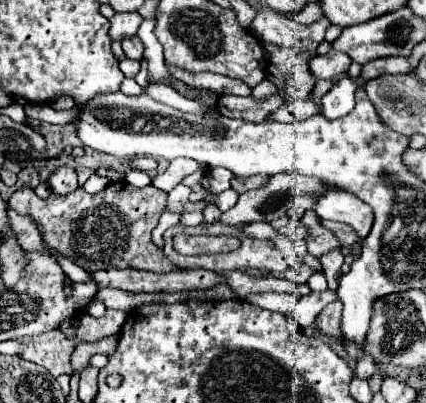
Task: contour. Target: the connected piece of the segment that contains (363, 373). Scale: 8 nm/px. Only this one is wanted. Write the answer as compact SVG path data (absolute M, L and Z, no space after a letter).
M363 357L361 361L357 361L357 369L355 369L353 373L355 373L355 377L369 379L373 373L381 373L381 371L377 369L377 365L373 363L373 359L371 359L371 357Z

